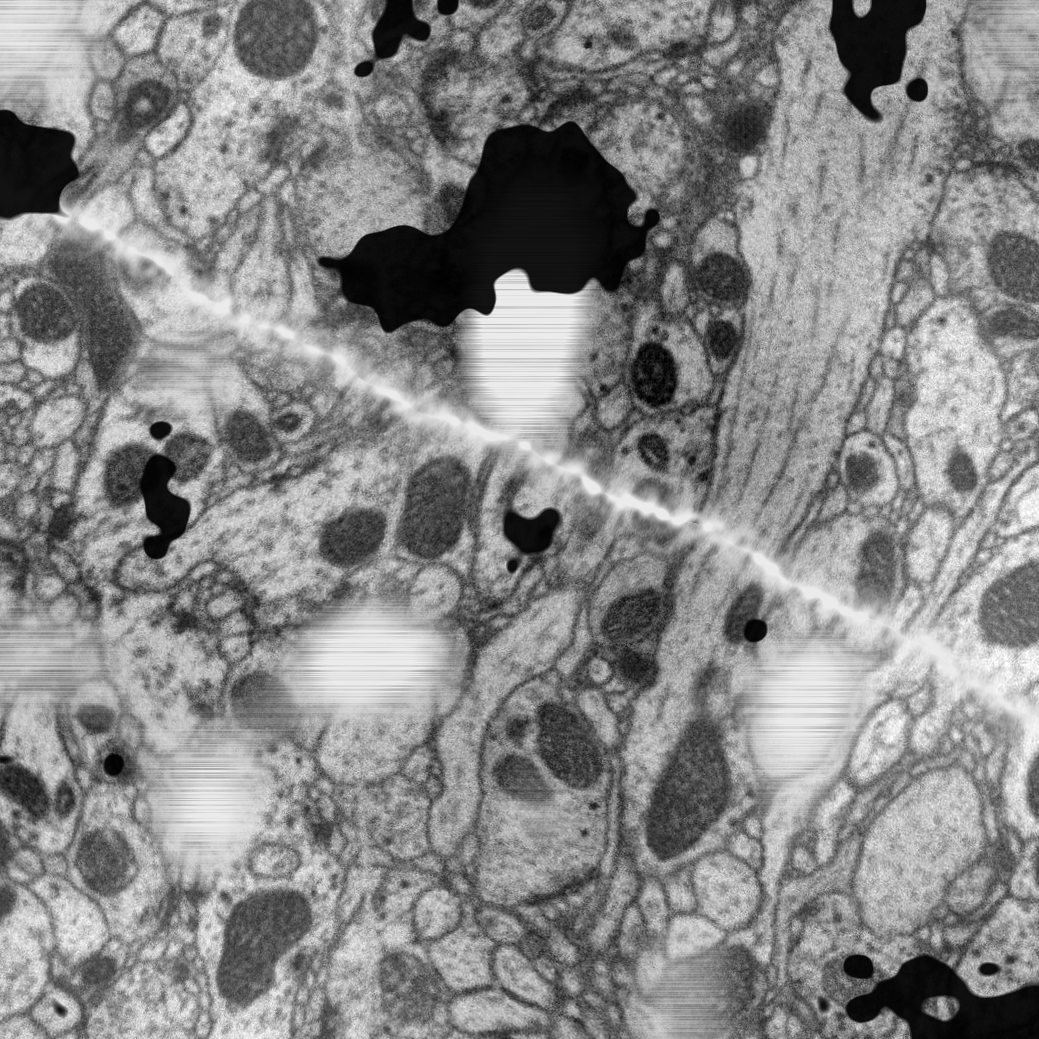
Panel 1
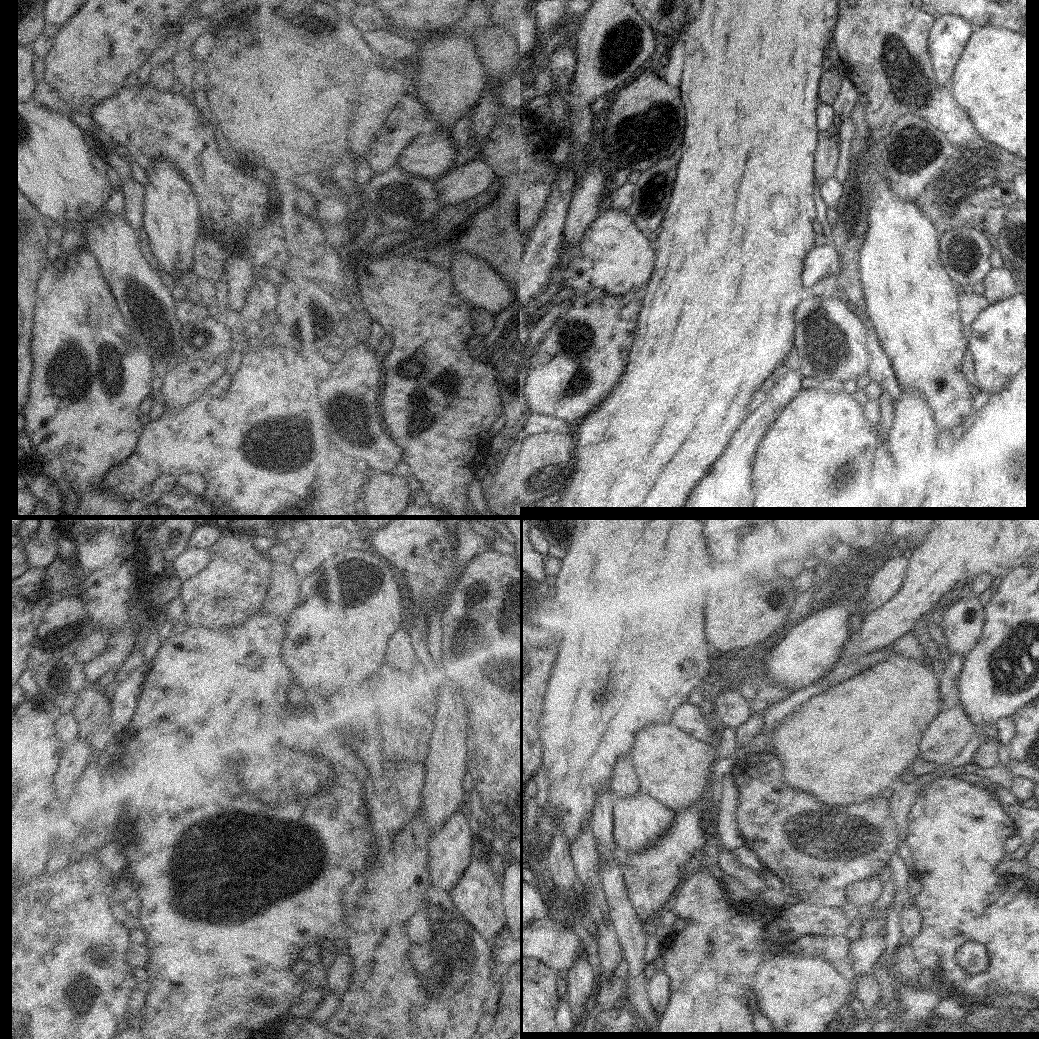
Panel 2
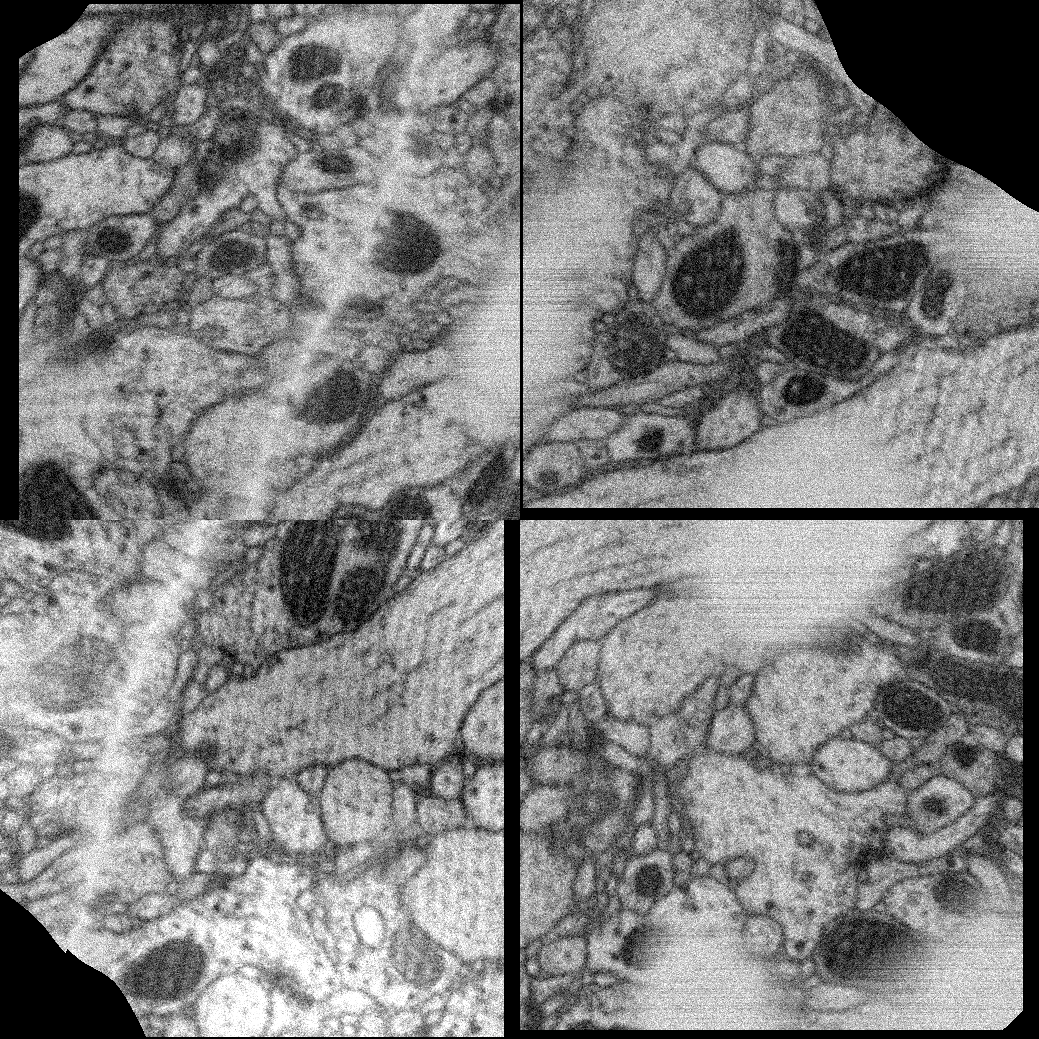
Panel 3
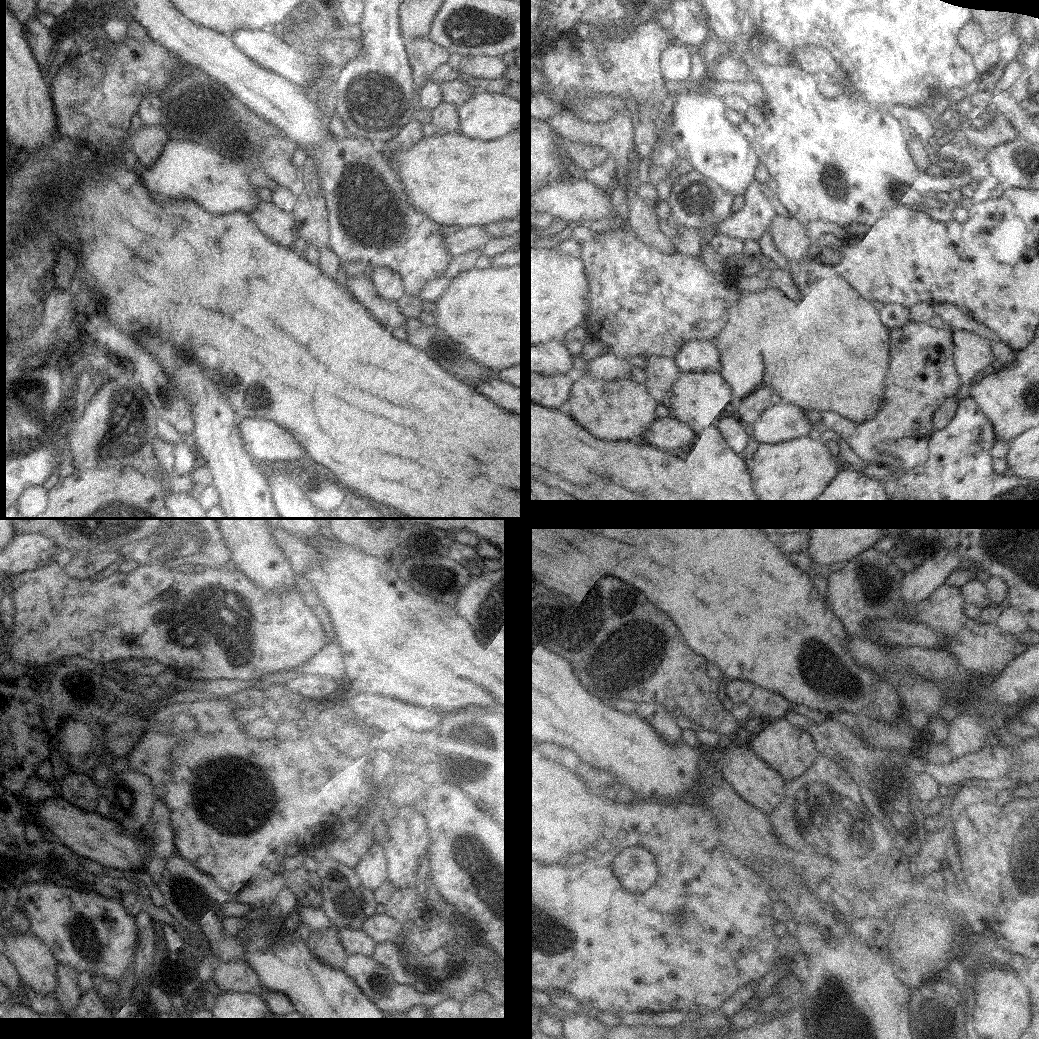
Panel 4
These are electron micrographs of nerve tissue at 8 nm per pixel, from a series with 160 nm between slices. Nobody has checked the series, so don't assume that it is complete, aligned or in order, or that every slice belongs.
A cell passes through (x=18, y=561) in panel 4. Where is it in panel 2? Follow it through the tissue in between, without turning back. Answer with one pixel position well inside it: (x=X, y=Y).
(x=473, y=178)

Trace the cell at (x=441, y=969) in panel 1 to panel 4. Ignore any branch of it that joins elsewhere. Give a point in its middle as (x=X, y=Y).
(x=791, y=749)

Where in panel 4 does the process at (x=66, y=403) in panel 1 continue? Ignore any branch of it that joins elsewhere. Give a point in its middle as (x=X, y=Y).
(x=36, y=967)

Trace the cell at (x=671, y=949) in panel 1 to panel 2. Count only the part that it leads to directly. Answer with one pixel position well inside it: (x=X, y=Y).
(x=638, y=822)

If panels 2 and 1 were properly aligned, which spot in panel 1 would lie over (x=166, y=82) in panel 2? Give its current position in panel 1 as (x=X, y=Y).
(x=264, y=205)

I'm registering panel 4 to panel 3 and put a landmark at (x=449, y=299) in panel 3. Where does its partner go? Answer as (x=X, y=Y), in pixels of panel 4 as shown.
(x=272, y=721)

